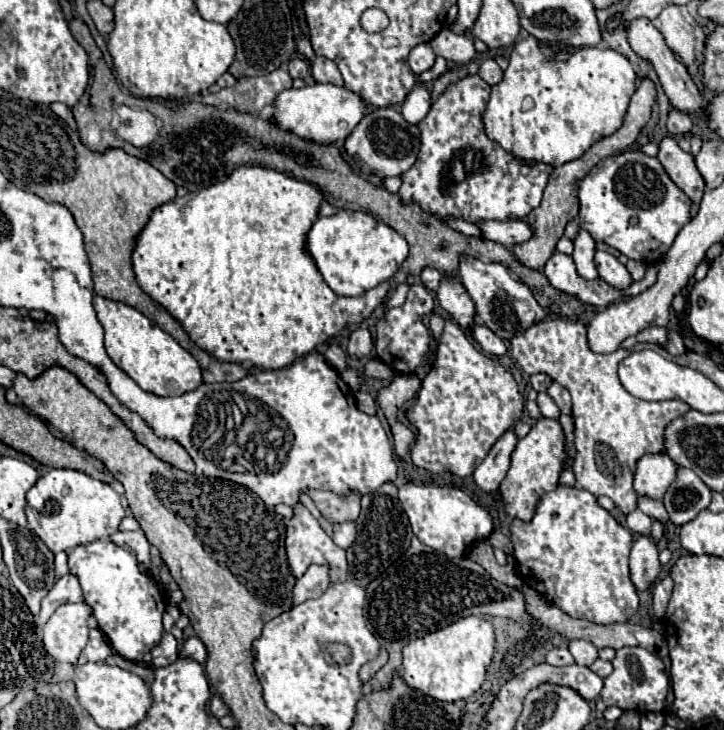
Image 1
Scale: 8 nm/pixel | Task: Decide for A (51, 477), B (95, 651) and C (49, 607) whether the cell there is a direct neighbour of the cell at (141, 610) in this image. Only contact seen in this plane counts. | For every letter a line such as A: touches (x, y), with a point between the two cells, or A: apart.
A: touches (87, 543)
B: touches (107, 639)
C: touches (79, 584)

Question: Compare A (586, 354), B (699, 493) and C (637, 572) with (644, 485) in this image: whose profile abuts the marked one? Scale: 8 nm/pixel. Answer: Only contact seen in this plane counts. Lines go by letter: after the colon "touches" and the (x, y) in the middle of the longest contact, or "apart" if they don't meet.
A: touches (635, 466)
B: touches (672, 482)
C: apart

